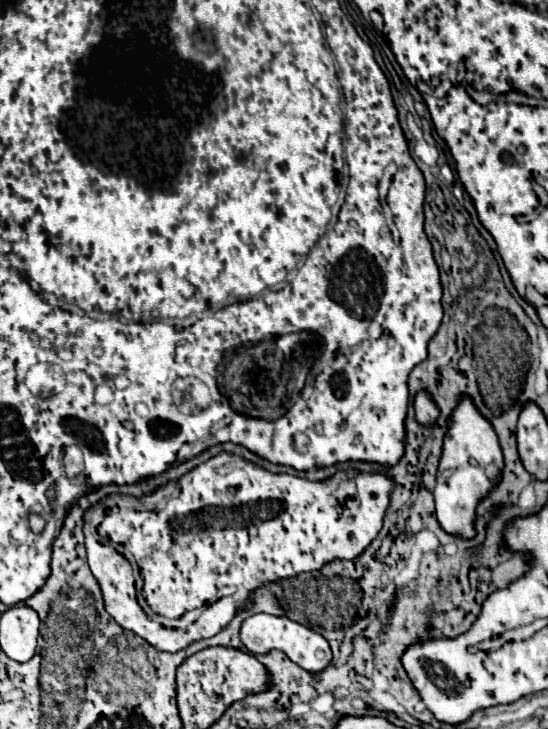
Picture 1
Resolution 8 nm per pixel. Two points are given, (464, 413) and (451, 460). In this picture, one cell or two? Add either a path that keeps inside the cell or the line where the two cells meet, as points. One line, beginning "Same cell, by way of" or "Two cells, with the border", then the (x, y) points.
Same cell, by way of (460, 437)

